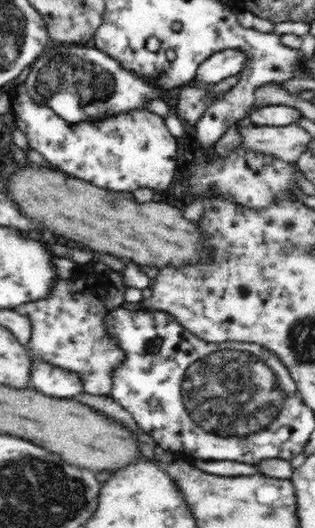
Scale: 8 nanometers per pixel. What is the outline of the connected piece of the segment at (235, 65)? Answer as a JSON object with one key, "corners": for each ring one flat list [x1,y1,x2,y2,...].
{"corners":[[226,49,220,52,215,52,208,60,204,60,200,64,200,68,196,70,195,82,203,84,214,84,239,74,246,62,246,57,241,50]]}

